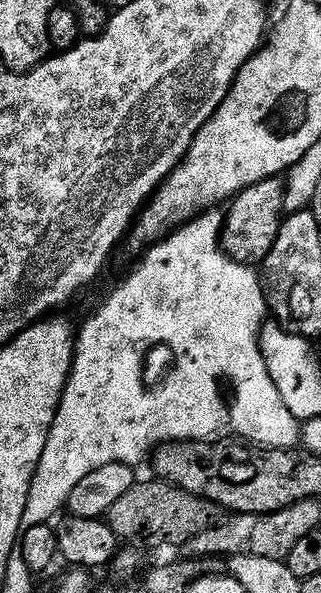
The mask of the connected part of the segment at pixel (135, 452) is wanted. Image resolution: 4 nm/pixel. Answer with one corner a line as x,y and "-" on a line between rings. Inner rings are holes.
208,210
196,216
195,219
190,220
188,224
182,224
176,232
169,233
164,240
152,245
146,251
149,253
138,262
137,269
122,282
121,288
115,289
98,306
97,313
94,316
87,317
85,325
79,328
79,335
76,337
75,351
73,353
73,369
69,375
67,386
63,390
63,398
59,402
59,410
53,419
51,434
47,434
47,446
43,446
43,458
39,458
39,466
33,475
31,490
27,494
27,507
23,509
22,529
56,521
62,515
63,509
68,505
71,490
73,489
71,479
69,480
69,468
99,470
99,466
107,466
108,464
138,466
137,464
143,463
144,460
146,463
147,457
158,446
170,444
173,440
209,440
216,437
213,435
224,426
225,419
228,416
230,426
242,436
238,437
250,445
264,446
266,449
292,448
300,441
302,425
291,414
291,410
287,410
287,402
283,402
279,390
275,390
275,382
271,382
271,374
267,374
267,366
263,362
259,337
261,325
266,323
267,320
267,301
262,277
250,265
240,264
228,258
220,258
221,260
193,260
193,252
215,252
215,254
221,252
222,223
223,216
220,211
-
143,324
149,324
150,341
166,344
173,355
173,364
168,371
168,375
153,387
148,387
144,380
145,355
149,352
150,345
148,343
142,344
-
221,380
230,380
233,383
233,409
230,412
225,409
225,400
221,397

